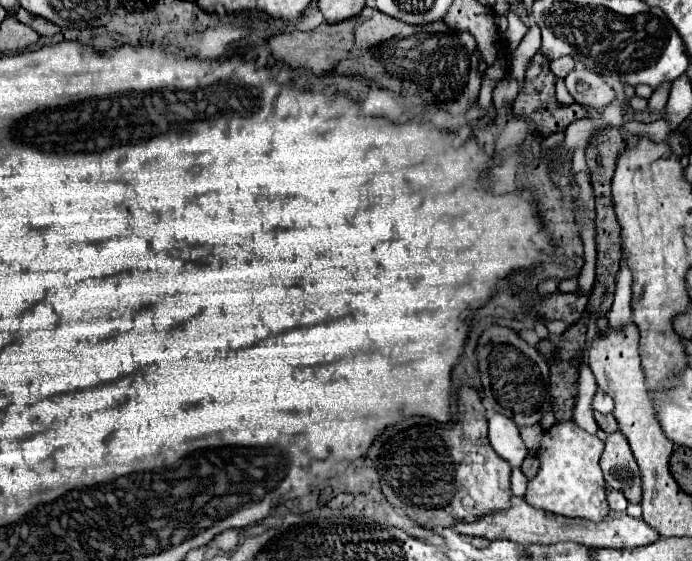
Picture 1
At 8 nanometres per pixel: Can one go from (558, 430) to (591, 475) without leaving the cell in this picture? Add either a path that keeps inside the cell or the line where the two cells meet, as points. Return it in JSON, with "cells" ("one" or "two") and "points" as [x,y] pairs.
{"cells":"one","points":[[567,454]]}

